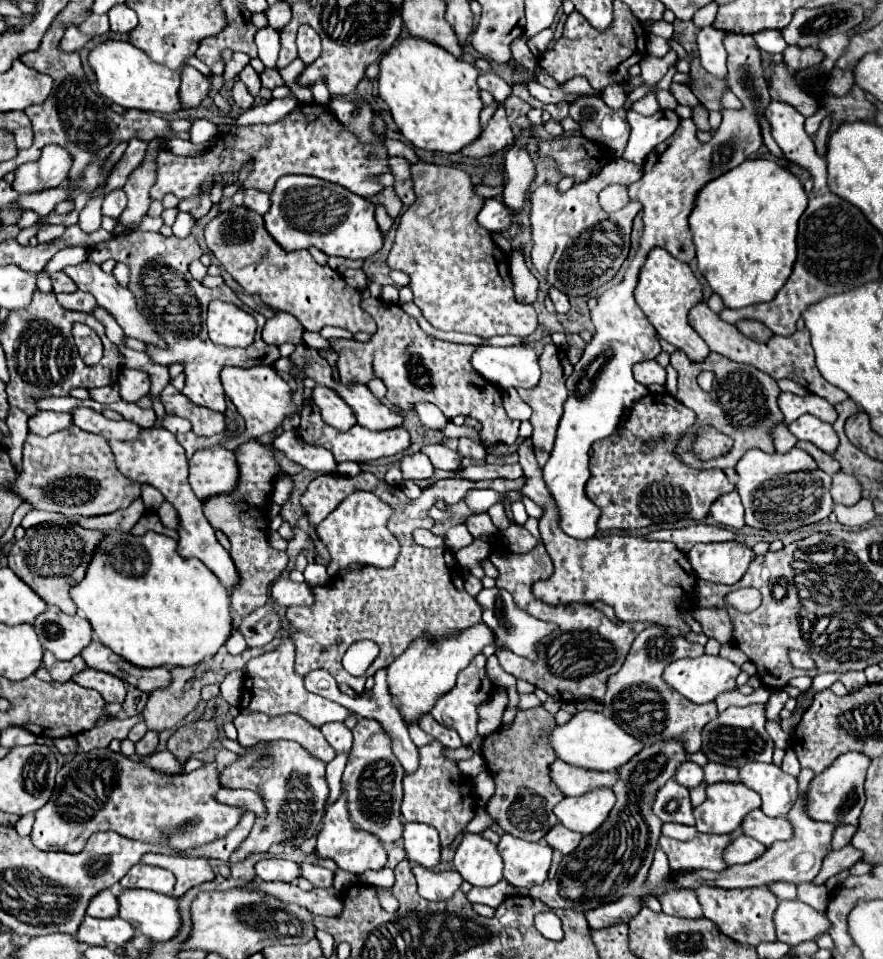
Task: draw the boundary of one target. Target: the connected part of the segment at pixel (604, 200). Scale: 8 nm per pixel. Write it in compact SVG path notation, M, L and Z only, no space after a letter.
M620 184L620 186L608 186L602 190L600 194L600 206L606 210L606 212L614 212L614 210L620 210L622 206L626 206L630 202L630 196L628 196L628 186Z

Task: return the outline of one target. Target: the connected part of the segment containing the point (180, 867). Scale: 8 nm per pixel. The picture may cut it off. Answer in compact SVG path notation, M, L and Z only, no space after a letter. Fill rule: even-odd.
M144 854L142 864L152 864L170 870L176 876L174 896L182 896L188 888L198 886L202 882L208 882L214 878L212 868L204 858L192 858L184 854Z

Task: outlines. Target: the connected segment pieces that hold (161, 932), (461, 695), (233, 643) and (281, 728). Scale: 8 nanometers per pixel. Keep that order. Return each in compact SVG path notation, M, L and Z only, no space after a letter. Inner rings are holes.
M126 888L118 896L118 906L118 916L152 940L170 940L180 928L176 900L166 894Z
M478 654L460 674L458 674L458 682L456 686L440 696L434 704L434 708L430 710L430 714L444 726L450 726L454 728L460 738L462 738L462 744L464 746L470 746L470 742L476 738L476 722L478 722L478 714L476 714L476 706L482 704L484 700L488 700L492 696L492 682L486 678L486 656L484 654Z
M234 624L232 626L232 634L228 636L228 640L226 640L226 650L230 652L230 654L240 654L242 650L246 650L246 642L244 642L244 636L240 634L240 630L238 630L238 626Z
M254 712L254 714L240 714L234 718L234 726L238 730L238 742L242 746L252 746L260 740L294 740L302 744L308 752L314 756L320 756L320 760L330 762L336 752L332 746L326 742L322 732L308 724L300 716L284 714L270 718L266 714Z

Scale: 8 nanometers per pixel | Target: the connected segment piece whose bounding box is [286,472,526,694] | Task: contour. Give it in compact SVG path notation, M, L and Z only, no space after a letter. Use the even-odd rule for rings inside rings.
M362 472L356 478L350 476L338 476L338 474L324 474L314 478L306 492L300 498L300 506L304 508L304 514L308 516L310 526L318 526L350 492L352 486L356 490L370 490L378 494L384 502L392 504L394 514L388 520L388 530L398 538L400 542L400 556L394 566L380 569L373 566L364 566L358 570L348 570L344 574L336 576L336 582L328 582L324 586L312 588L314 592L314 604L306 608L292 606L286 610L286 618L292 626L292 640L296 646L296 664L294 670L298 674L306 674L316 668L328 670L336 682L352 686L356 692L364 692L364 682L368 676L374 676L378 668L384 668L392 664L396 656L400 656L408 644L418 636L446 636L458 630L468 628L470 624L476 624L482 620L482 608L464 590L464 578L460 574L460 566L456 564L452 552L448 548L424 548L418 546L412 538L412 530L416 528L432 528L434 520L428 516L428 510L438 498L444 500L456 500L456 490L462 488L464 492L468 488L492 488L498 492L504 490L520 490L524 486L526 478L506 480L506 478L494 478L484 482L472 482L472 480L458 480L458 478L446 478L438 480L430 486L426 486L416 500L408 500L404 492L398 486L390 486L386 482L380 482L374 474ZM356 640L374 640L380 648L378 658L372 662L366 674L354 678L348 674L342 666L342 656L348 650L348 646Z

